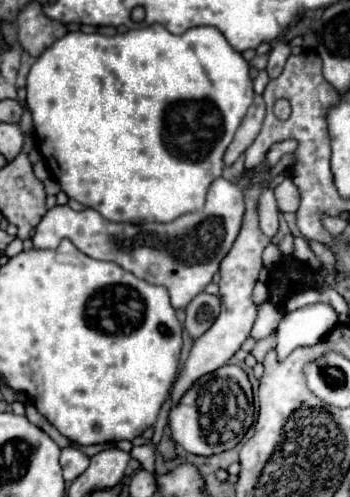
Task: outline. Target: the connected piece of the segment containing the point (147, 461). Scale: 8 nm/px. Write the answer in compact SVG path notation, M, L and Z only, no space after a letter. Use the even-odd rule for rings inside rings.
M145 444L145 446L133 446L131 450L131 458L135 458L145 470L155 472L155 456L153 456L153 444Z

